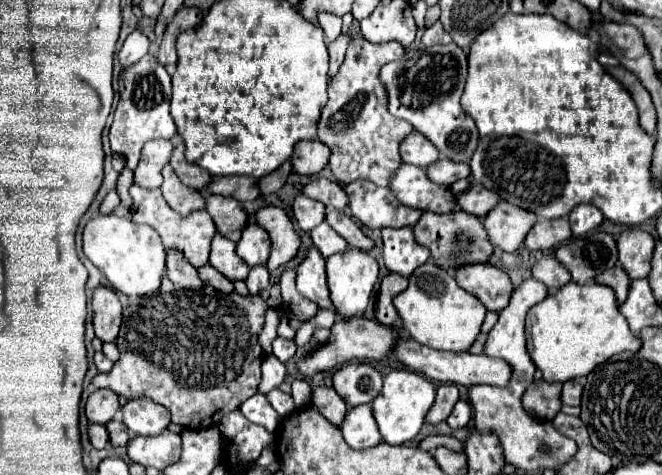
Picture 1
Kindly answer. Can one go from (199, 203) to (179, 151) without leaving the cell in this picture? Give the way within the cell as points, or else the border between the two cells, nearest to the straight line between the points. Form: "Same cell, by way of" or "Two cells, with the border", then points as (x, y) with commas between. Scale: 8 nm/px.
Two cells, with the border (169, 164), (173, 168), (175, 175), (179, 177), (183, 185), (191, 187), (191, 189), (196, 189), (197, 191), (200, 191), (202, 193), (205, 193)

